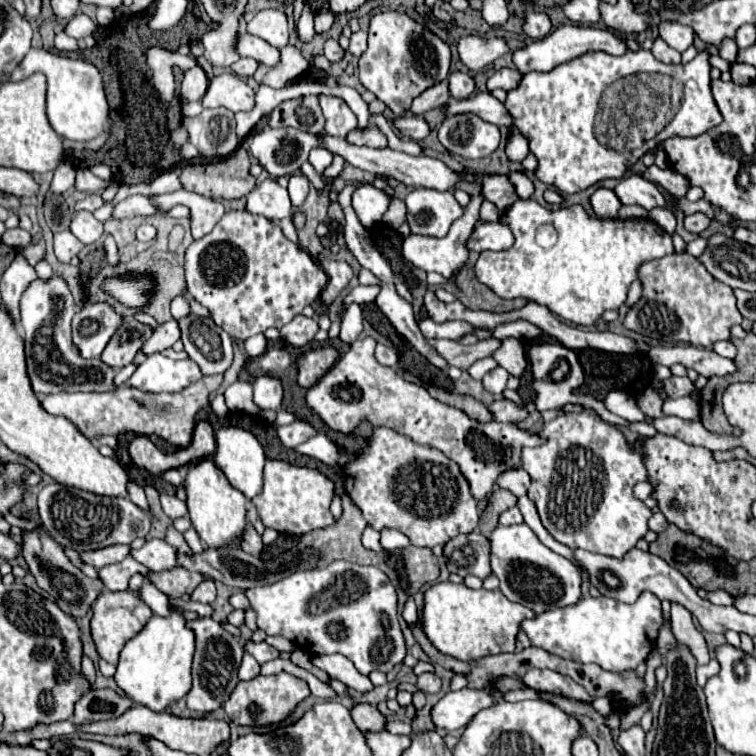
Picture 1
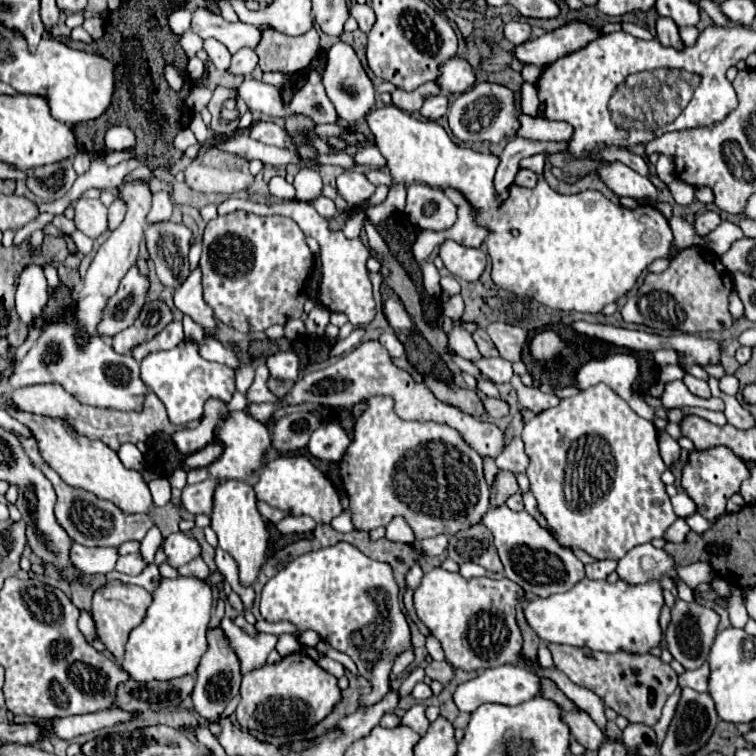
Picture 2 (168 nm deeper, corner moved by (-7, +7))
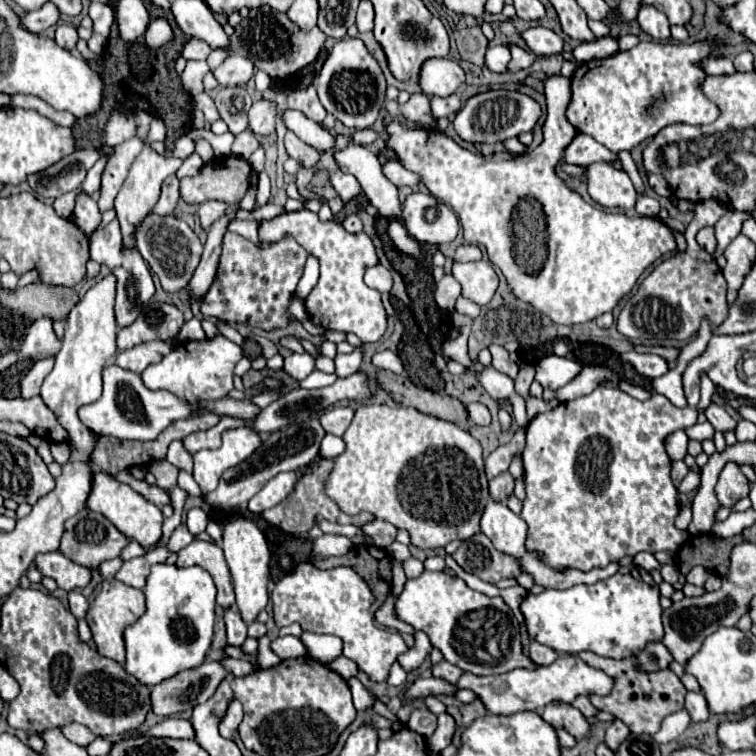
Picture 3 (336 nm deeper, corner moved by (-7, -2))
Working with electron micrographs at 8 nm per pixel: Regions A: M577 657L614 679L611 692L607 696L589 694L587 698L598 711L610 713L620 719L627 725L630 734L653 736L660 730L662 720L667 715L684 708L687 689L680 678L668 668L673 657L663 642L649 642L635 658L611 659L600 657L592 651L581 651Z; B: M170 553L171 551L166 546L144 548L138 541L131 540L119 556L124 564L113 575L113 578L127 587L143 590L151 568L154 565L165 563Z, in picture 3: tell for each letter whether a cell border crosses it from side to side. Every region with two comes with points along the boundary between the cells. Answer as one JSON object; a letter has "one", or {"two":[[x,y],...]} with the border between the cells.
{"A":{"two":[[633,658],[632,660],[645,671],[667,668]]},"B":{"two":[[150,549],[140,556],[123,561]]}}

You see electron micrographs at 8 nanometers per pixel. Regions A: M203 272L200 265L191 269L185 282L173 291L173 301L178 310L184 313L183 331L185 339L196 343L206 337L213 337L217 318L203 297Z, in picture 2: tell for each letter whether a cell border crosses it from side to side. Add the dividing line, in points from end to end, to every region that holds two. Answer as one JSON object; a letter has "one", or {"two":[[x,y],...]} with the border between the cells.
{"A":{"two":[[185,315],[189,315],[197,321],[207,336]]}}

